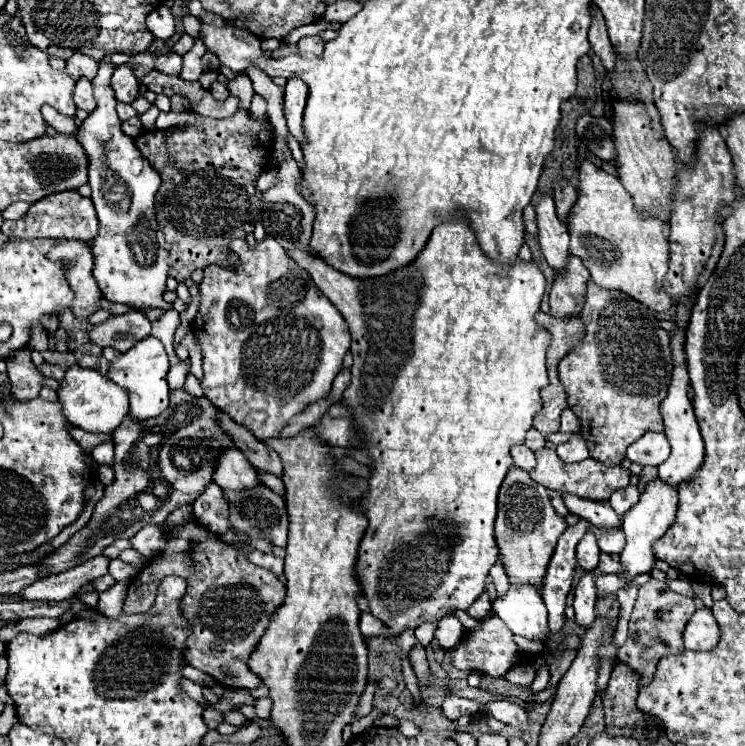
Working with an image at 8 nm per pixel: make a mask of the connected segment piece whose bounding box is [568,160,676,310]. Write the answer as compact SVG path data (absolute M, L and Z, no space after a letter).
M590 160L582 162L578 178L580 196L568 216L570 252L584 262L596 284L622 290L652 310L674 308L676 300L662 290L670 260L666 222L638 212L620 178L594 166Z

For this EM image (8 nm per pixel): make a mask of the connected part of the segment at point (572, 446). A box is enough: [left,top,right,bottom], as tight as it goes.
[556,432,590,462]

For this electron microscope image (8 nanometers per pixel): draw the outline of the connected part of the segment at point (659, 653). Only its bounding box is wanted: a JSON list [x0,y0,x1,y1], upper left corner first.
[618,580,696,686]

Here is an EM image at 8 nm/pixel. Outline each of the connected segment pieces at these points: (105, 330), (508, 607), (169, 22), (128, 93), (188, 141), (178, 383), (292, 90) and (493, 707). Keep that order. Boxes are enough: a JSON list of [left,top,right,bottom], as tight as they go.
[[88,310,152,352],[492,584,548,640],[146,6,174,40],[112,64,138,102],[136,110,272,282],[168,360,188,388],[284,78,308,144],[484,700,528,730]]

